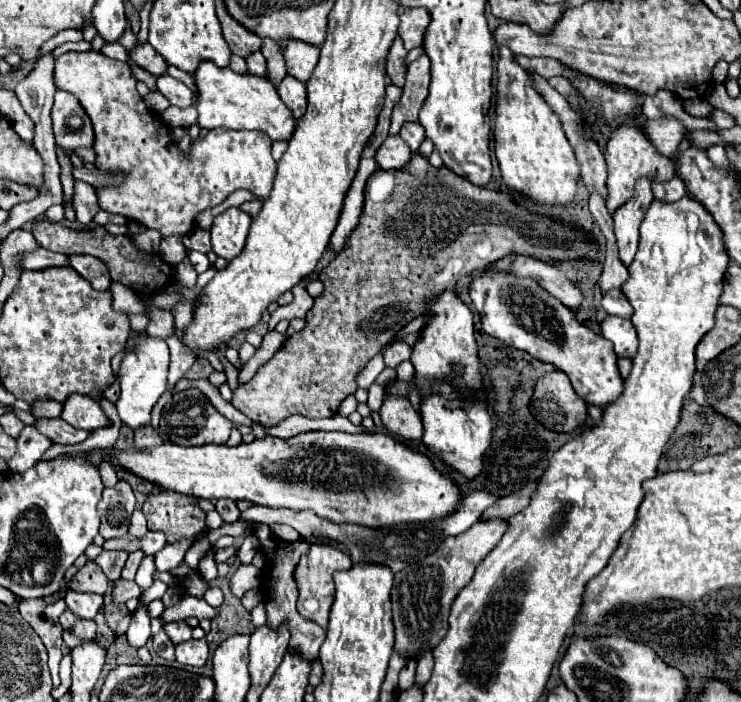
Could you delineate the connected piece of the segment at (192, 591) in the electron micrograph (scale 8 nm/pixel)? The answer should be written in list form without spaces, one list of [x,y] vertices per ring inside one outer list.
[[[184,561],[176,567],[176,569],[170,569],[170,575],[176,577],[178,581],[178,593],[180,595],[192,595],[192,597],[198,597],[202,599],[206,589],[208,589],[208,583],[204,581],[204,577],[198,573],[198,569],[190,569]]]

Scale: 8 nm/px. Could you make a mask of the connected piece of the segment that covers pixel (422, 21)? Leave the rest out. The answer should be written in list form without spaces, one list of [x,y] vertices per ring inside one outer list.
[[[404,9],[402,11],[398,35],[402,37],[404,47],[408,51],[422,45],[424,33],[426,33],[430,21],[432,21],[432,17],[430,17],[428,9]]]

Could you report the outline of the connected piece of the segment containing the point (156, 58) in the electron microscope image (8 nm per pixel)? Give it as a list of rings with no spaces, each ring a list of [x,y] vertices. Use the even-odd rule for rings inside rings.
[[[138,43],[138,45],[130,51],[130,57],[132,57],[132,61],[134,61],[138,67],[150,71],[154,77],[164,75],[166,69],[168,69],[168,63],[164,61],[164,57],[160,57],[160,55],[152,49],[150,43],[142,43],[142,45]]]

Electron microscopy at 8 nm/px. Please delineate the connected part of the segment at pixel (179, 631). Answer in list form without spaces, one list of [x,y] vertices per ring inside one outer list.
[[[174,621],[174,623],[166,623],[164,625],[164,631],[166,631],[166,635],[170,637],[170,641],[174,643],[174,645],[178,645],[178,643],[184,643],[184,641],[188,641],[190,637],[192,637],[192,629],[184,623],[184,621]]]

